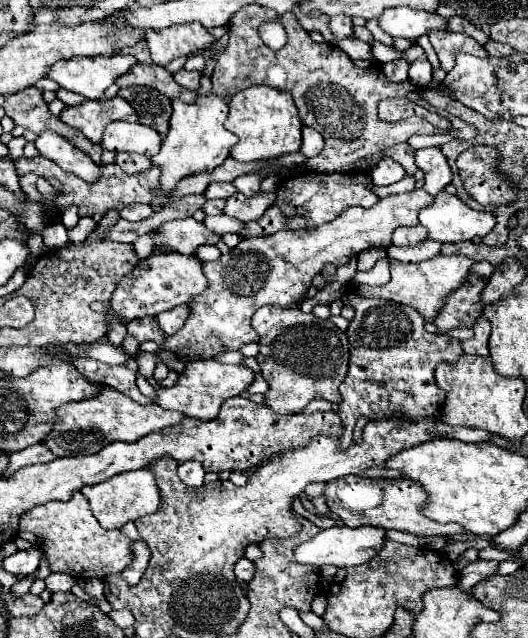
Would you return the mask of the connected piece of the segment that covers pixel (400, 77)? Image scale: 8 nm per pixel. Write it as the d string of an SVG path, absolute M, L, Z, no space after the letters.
M395 60L395 62L383 64L381 68L383 68L385 76L391 82L405 82L405 80L409 80L409 62L407 60Z

